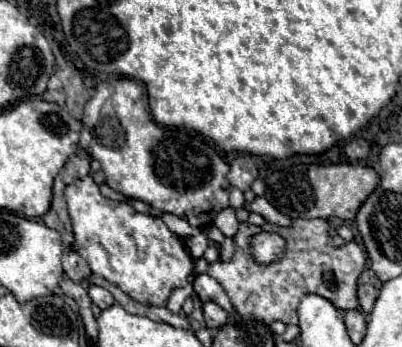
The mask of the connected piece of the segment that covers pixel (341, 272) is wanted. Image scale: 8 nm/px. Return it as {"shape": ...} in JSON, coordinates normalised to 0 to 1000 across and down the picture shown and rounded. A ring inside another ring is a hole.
{"shape":[[[739,628],[739,634],[729,634],[729,646],[719,657],[694,657],[694,651],[674,651],[674,646],[659,646],[659,651],[639,657],[639,651],[624,651],[624,646],[604,640],[604,646],[595,646],[595,674],[580,686],[580,697],[585,697],[580,749],[525,761],[515,790],[530,795],[555,824],[555,836],[575,859],[575,870],[590,888],[590,899],[600,905],[600,916],[609,916],[609,928],[639,922],[639,928],[669,939],[674,928],[699,922],[709,934],[739,934],[739,882],[744,882],[744,870],[759,847],[794,847],[794,853],[813,859],[818,870],[828,870],[843,893],[883,893],[893,882],[893,870],[888,870],[888,801],[898,795],[898,784],[908,772],[908,732],[883,697],[868,697],[848,715],[823,715],[813,703],[813,657],[818,657],[818,640],[799,634],[799,628],[789,628],[789,634]],[[649,663],[689,669],[714,697],[709,703],[709,732],[694,749],[684,749],[674,761],[659,761],[659,767],[634,755],[629,738],[624,738],[624,680],[644,674]]]}

